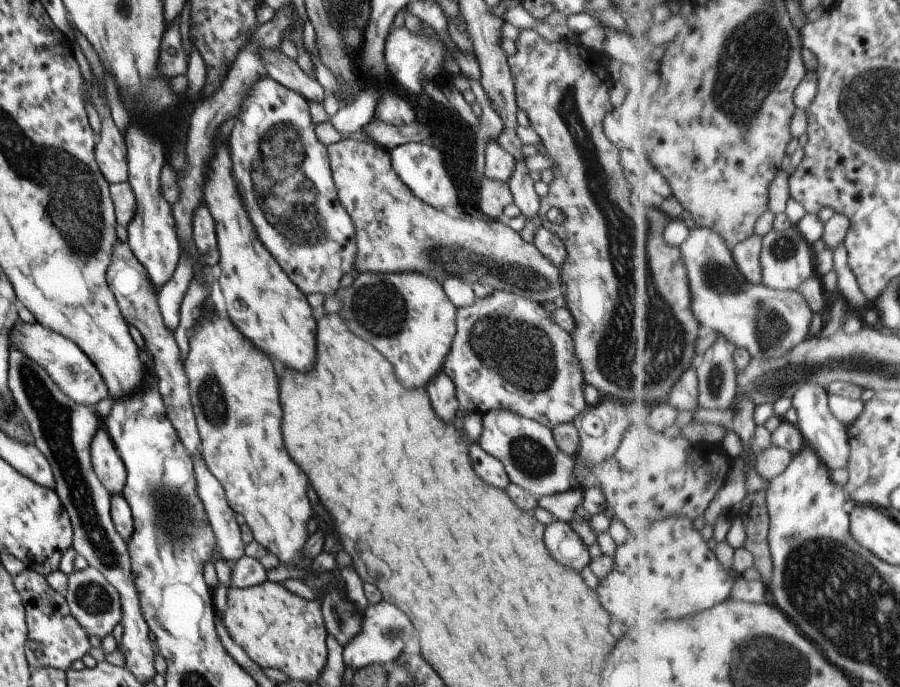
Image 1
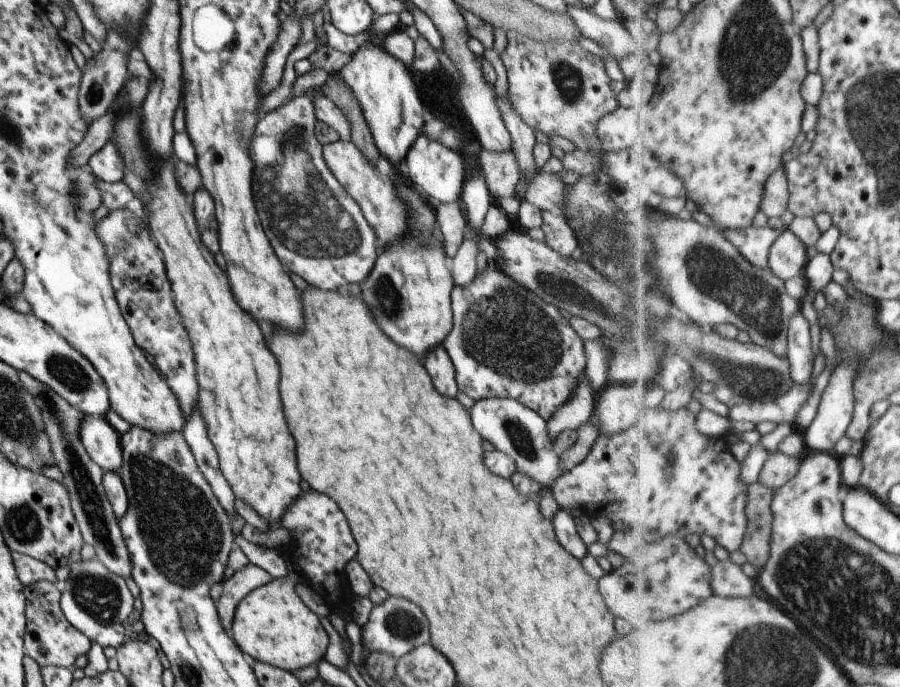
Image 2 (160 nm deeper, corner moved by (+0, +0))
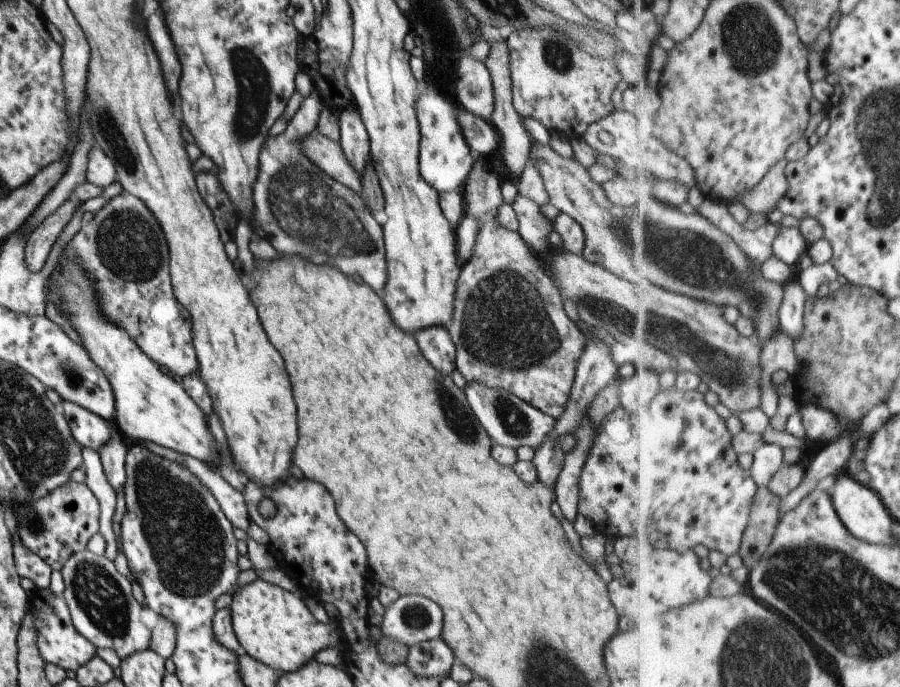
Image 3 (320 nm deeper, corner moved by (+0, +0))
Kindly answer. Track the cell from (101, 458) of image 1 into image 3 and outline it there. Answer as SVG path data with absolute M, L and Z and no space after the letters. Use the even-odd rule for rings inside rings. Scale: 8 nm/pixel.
M65 399L60 400L60 405L71 436L80 447L97 451L111 436L108 422L96 414Z

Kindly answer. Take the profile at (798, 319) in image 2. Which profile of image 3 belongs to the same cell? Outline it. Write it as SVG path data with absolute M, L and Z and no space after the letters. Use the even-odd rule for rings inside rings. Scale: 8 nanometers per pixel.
M797 278L783 286L784 293L779 307L780 328L794 340L799 340L804 331L804 314L809 296Z

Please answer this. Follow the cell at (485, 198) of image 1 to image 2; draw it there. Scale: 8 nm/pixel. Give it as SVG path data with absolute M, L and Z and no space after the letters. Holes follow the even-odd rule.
M510 148L501 152L483 150L479 153L479 162L491 202L498 204L500 198L514 196L520 168Z

